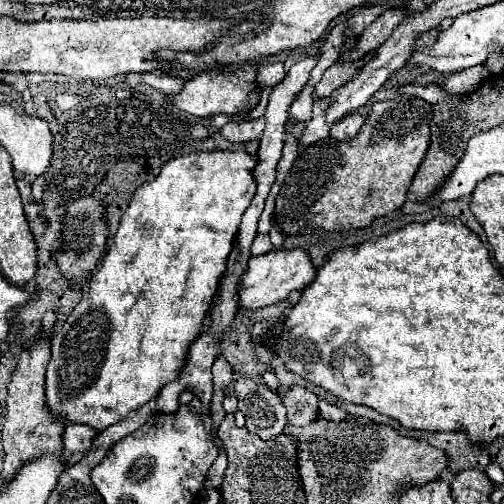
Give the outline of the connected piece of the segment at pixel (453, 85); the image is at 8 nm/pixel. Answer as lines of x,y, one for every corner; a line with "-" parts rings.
479,64
461,72
451,74
449,78
445,78
445,82
441,84
441,88
449,94
469,94
471,90
475,90
485,78
487,78
487,70

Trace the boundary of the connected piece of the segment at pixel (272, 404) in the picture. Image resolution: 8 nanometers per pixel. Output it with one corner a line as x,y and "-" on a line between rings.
237,378
235,380
235,394
239,398
239,410
247,418
247,430
259,434
259,438
271,438
277,428
285,428
285,404
277,396
275,390
267,388
267,384
257,382
253,378

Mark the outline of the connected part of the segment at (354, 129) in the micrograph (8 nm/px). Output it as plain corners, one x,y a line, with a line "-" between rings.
351,112
351,114
343,116
339,122
335,122
335,126
331,126
331,138
333,140
349,140
359,132
359,128
363,124
365,124
365,118
357,112

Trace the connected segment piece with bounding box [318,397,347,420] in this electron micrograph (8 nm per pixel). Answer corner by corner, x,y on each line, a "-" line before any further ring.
319,397
318,399
318,407
320,415
329,418
329,420
337,420
337,418
345,418
345,416
347,416
345,410
341,410
341,408
335,406
335,404
329,404
329,402
324,400
322,397

